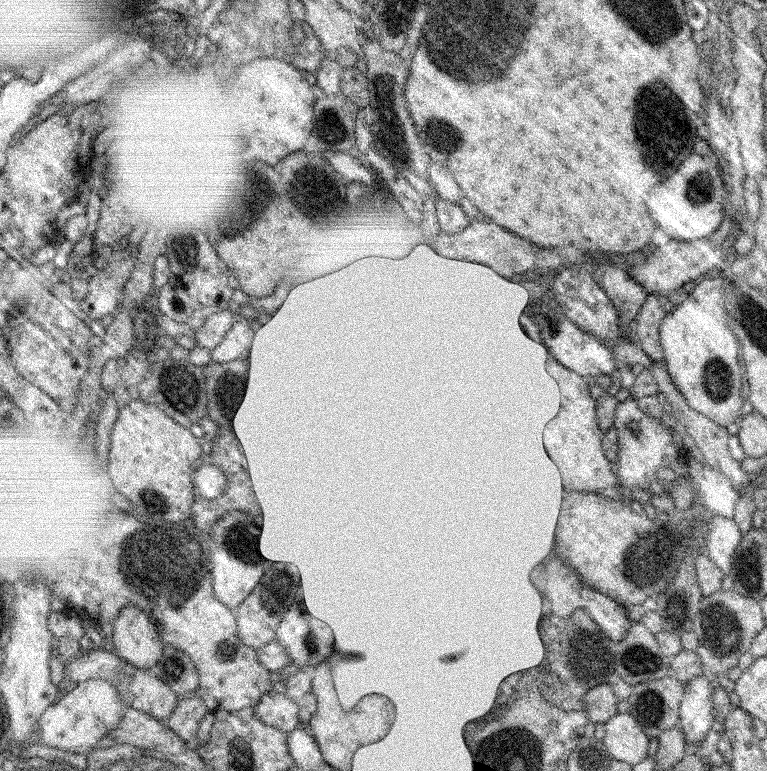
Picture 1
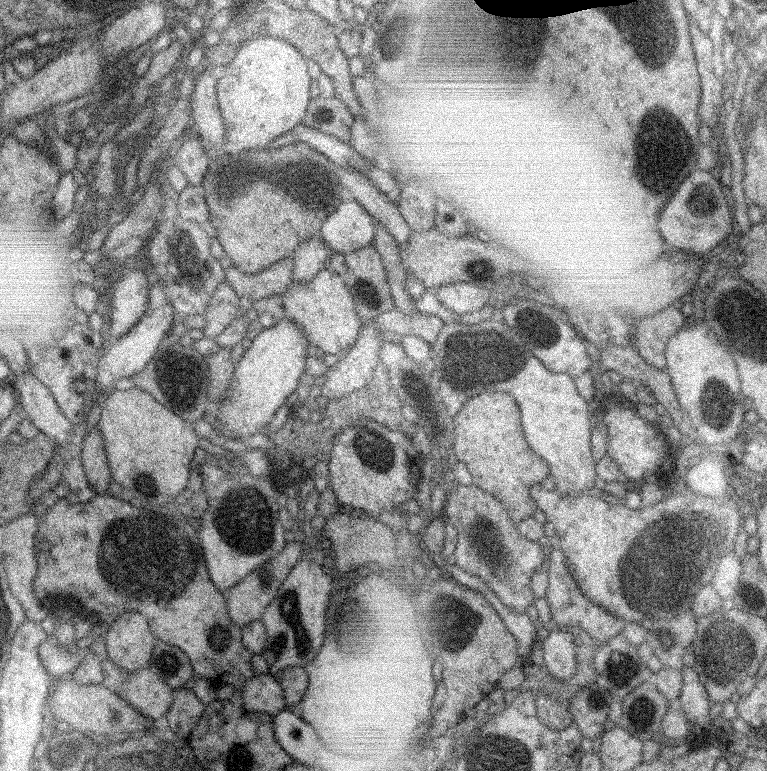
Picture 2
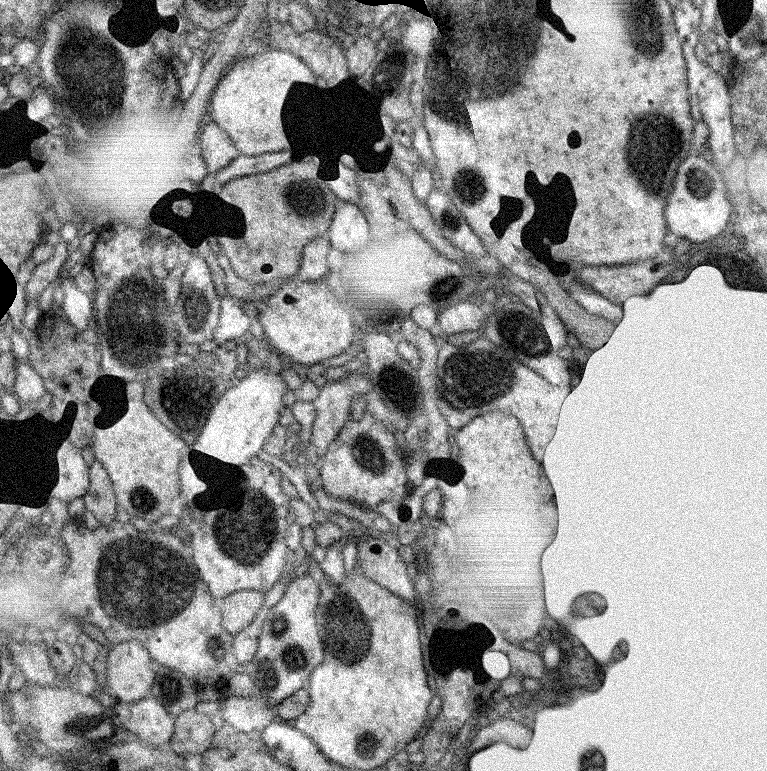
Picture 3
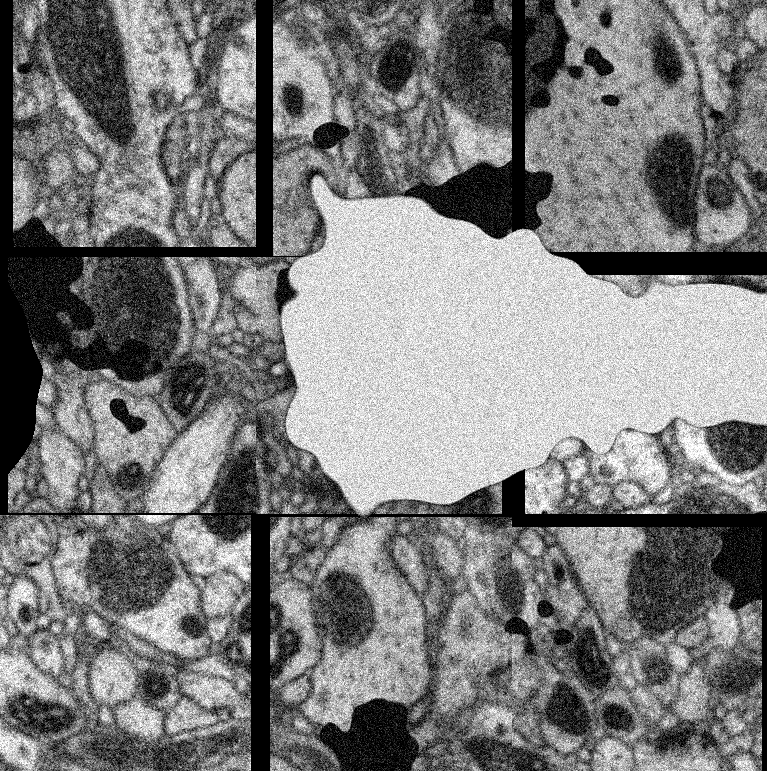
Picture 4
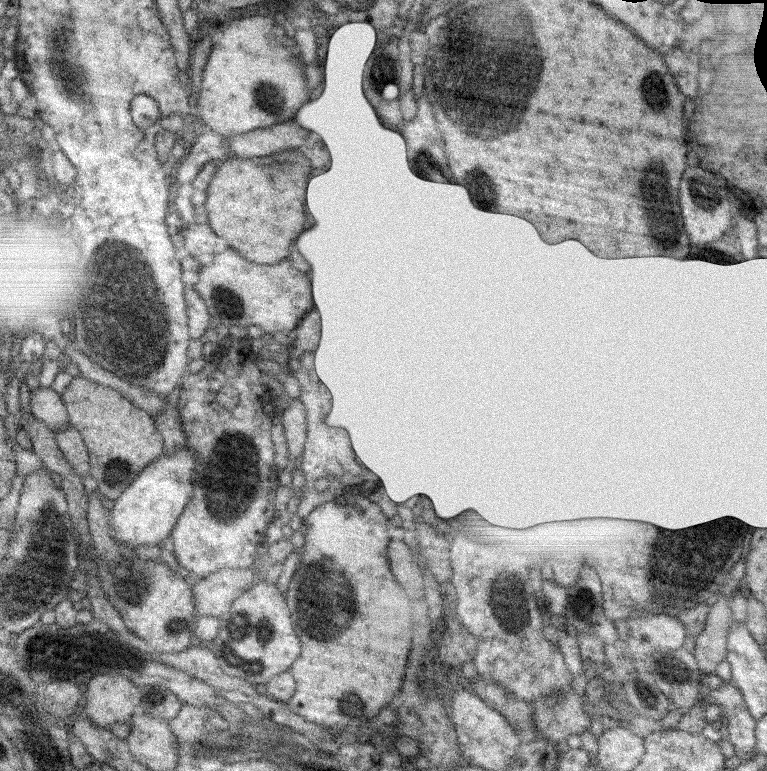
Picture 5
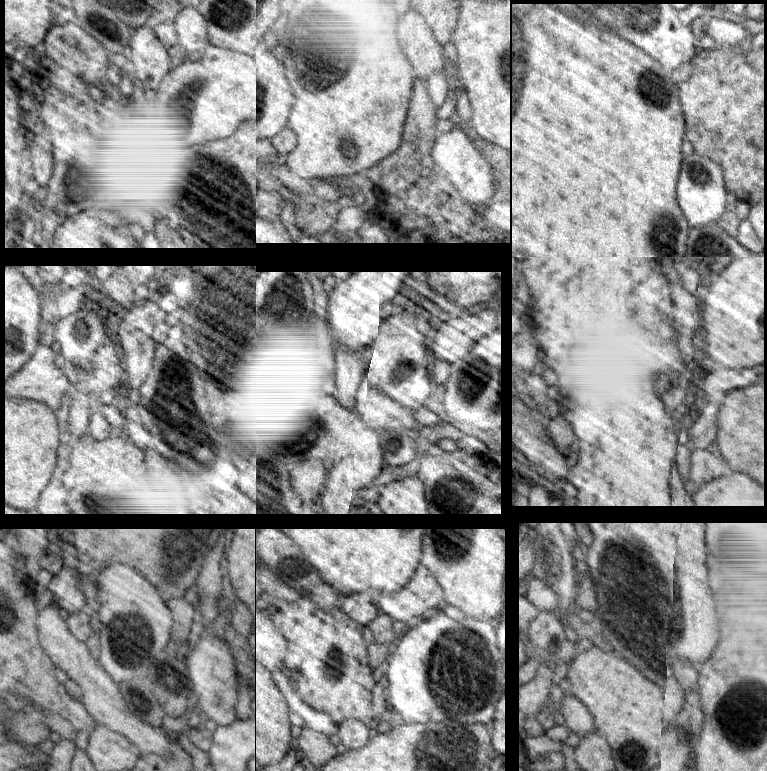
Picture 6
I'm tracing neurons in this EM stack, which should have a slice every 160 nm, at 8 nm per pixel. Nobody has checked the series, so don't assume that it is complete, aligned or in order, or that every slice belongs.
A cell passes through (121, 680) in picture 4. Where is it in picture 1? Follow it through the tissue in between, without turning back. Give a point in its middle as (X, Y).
(134, 636)

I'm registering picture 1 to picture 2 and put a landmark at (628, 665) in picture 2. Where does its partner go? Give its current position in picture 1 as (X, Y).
(627, 652)

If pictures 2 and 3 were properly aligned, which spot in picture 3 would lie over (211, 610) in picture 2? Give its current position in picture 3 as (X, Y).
(216, 626)

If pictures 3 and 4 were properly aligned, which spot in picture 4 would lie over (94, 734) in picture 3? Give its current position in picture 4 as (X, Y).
(83, 718)

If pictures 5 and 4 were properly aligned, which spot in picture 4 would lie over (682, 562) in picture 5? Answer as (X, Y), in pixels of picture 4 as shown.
(677, 574)

